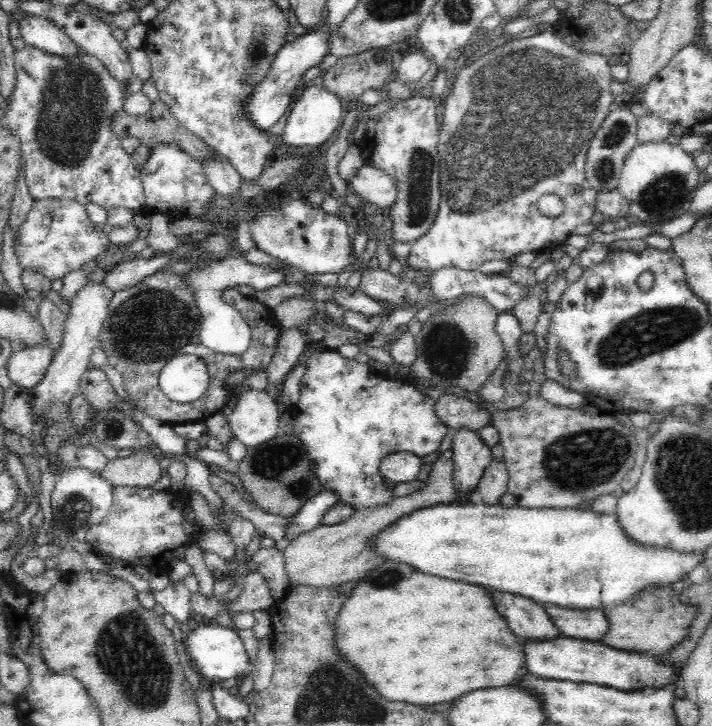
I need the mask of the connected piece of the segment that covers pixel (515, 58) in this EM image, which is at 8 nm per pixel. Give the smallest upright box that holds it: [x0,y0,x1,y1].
[404,31,615,271]

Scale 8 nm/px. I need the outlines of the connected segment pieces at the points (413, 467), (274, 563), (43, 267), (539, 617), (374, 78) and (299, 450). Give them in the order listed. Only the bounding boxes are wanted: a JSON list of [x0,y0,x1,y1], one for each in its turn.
[[380,452,423,484],[250,546,291,602],[15,199,109,280],[488,590,561,642],[323,46,395,101],[236,432,322,518]]

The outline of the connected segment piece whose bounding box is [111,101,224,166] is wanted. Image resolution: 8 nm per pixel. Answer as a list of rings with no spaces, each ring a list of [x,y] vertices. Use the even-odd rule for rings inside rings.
[[[161,101],[152,105],[146,114],[138,117],[126,114],[126,111],[122,110],[116,112],[116,114],[112,116],[111,129],[121,139],[125,137],[136,137],[140,144],[142,143],[149,148],[157,144],[169,145],[170,143],[174,143],[174,145],[178,145],[184,153],[190,155],[192,159],[202,164],[202,166],[207,165],[210,161],[221,161],[224,159],[223,155],[211,150],[200,137],[189,133],[186,128],[181,127],[176,120],[174,120],[174,115],[168,111],[168,107]]]

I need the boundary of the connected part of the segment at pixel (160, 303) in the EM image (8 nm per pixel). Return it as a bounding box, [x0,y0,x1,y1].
[99,271,280,424]

